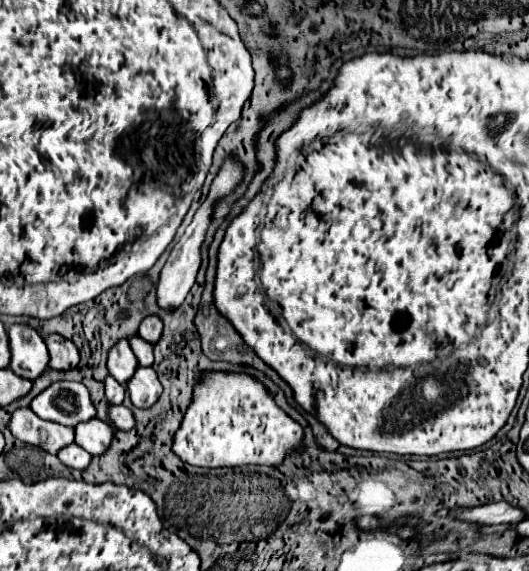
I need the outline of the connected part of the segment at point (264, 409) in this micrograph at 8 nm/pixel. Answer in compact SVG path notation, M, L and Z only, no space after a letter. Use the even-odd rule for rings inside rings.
M202 373L172 449L190 465L240 467L280 465L300 443L302 427L274 403L258 379L246 373Z

